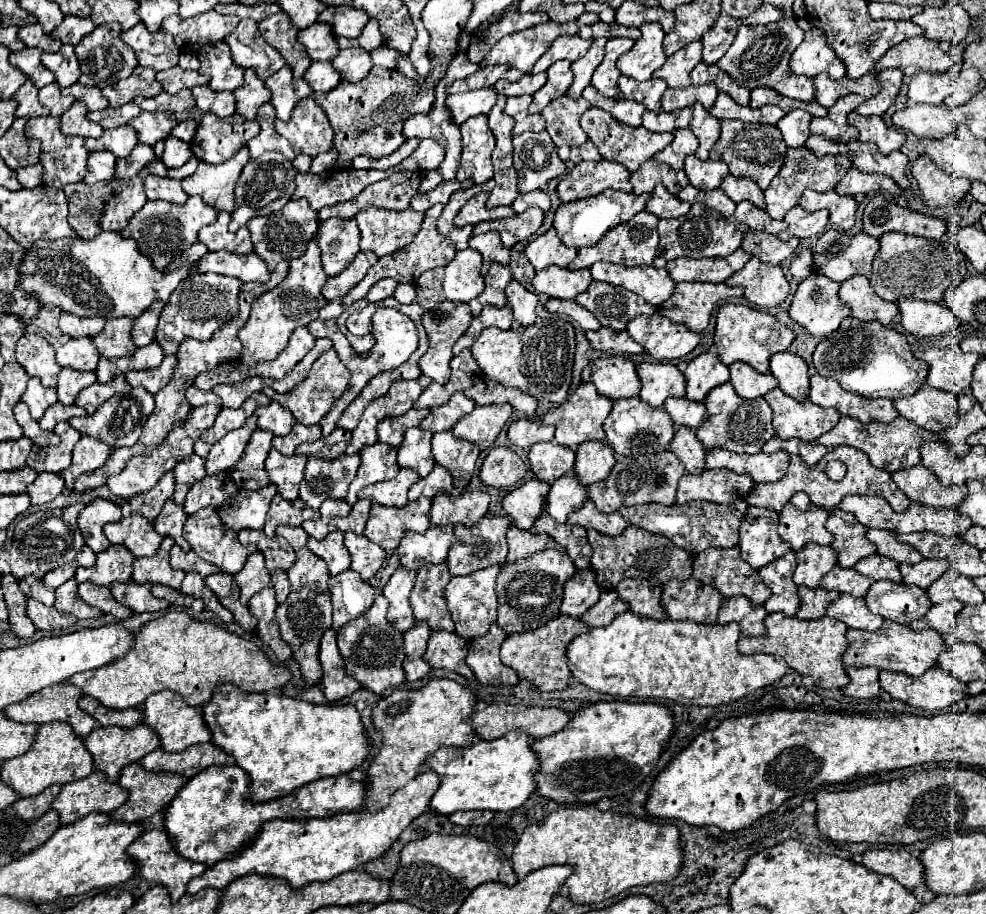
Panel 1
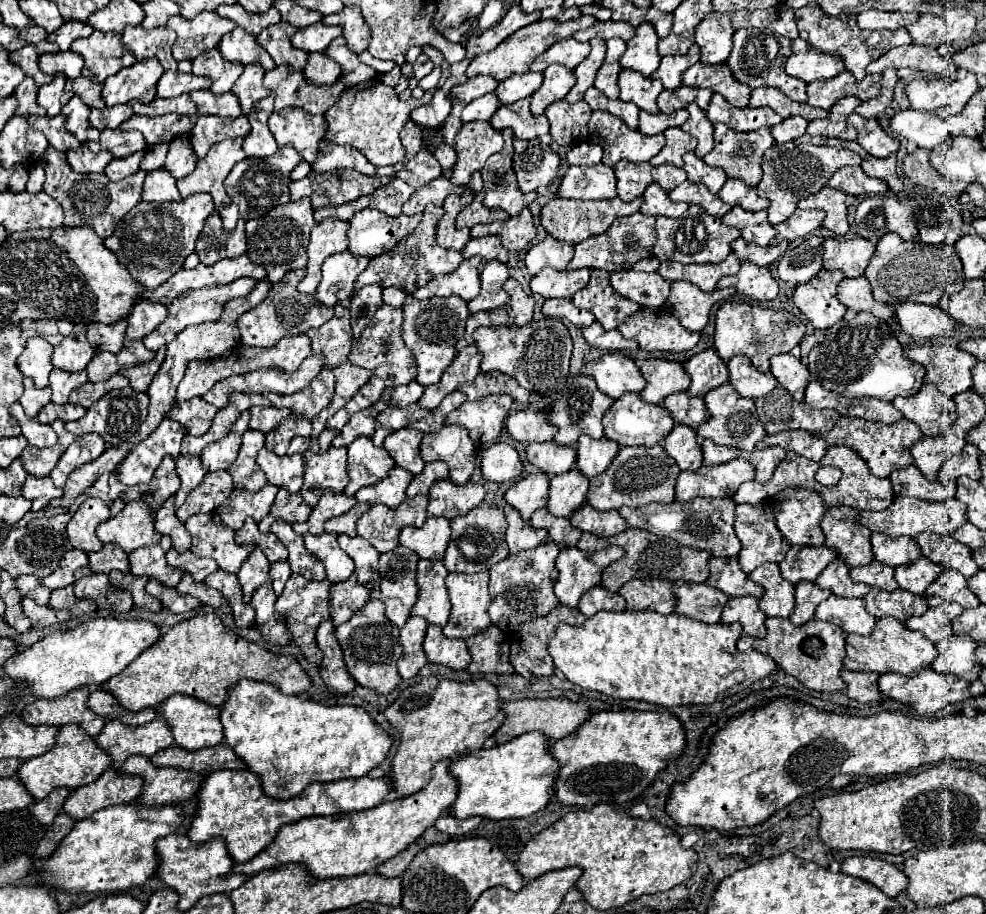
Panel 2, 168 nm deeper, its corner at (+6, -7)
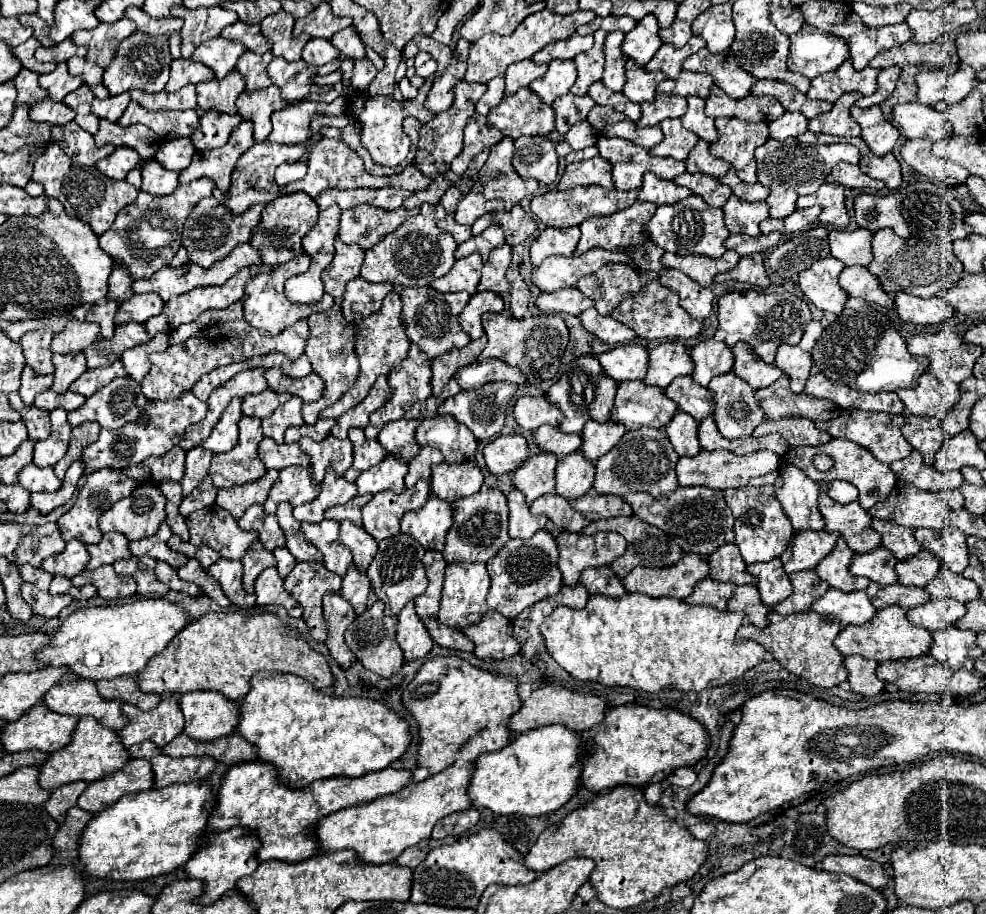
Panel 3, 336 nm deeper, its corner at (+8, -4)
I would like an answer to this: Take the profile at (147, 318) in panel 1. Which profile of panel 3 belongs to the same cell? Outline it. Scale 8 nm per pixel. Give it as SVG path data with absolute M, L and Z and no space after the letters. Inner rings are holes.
M156 293L132 295L128 301L120 303L118 313L116 313L116 325L128 323L128 321L144 323L146 319L154 317L156 313L160 313L162 307L164 307L164 301Z

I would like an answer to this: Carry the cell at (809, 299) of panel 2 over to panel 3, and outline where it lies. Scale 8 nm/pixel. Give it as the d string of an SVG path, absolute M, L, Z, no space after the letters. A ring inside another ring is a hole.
M830 255L816 261L804 273L800 273L798 283L806 299L812 301L822 311L840 315L848 299L846 291L838 285L838 275L842 273L844 267L846 265L842 261L836 261L836 257Z

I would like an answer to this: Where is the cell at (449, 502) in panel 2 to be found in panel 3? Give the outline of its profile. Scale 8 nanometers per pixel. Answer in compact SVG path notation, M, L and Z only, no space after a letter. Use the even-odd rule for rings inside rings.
M442 461L432 469L432 493L448 503L456 499L470 497L482 487L482 469L474 461L464 463L446 463Z

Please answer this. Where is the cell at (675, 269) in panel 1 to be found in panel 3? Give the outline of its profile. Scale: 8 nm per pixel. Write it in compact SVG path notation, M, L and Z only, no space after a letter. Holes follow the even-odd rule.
M726 251L720 259L712 259L706 255L688 255L688 257L680 257L674 253L664 253L662 263L666 269L680 269L684 271L690 279L694 279L696 283L708 287L714 281L714 275L718 273L726 273L730 269L736 267L740 255L736 251Z

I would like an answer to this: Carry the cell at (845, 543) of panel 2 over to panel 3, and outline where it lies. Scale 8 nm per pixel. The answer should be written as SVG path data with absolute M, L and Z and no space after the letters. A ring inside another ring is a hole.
M826 481L820 483L818 505L826 521L826 531L840 533L854 553L866 553L880 545L880 533L872 529L872 517L868 511L864 511L858 501L842 505L830 499Z

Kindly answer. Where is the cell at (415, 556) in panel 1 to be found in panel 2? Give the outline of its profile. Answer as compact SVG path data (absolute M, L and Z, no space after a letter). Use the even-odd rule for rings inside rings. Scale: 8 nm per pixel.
M426 520L422 528L406 526L400 532L400 546L412 550L422 560L442 560L450 540L448 520Z

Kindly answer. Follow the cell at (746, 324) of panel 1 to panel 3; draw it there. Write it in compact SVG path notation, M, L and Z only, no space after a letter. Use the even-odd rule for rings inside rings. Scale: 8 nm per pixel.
M748 289L748 293L728 293L722 295L718 301L718 329L724 331L724 341L728 347L734 347L738 341L744 341L756 351L758 357L762 357L766 363L774 363L776 349L782 343L798 345L802 339L802 333L806 325L810 323L810 309L808 303L794 295L794 293L760 293L754 289Z

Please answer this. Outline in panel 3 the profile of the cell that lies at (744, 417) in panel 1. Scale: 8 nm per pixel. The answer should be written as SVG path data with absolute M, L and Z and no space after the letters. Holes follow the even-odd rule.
M732 371L710 381L708 389L714 393L714 419L728 439L752 435L756 425L764 421L764 411L754 399L754 391L746 381L740 381Z

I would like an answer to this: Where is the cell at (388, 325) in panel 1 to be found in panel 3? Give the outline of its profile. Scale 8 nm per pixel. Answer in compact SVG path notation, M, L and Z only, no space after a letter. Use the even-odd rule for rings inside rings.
M334 299L334 305L326 311L318 311L312 313L308 317L308 325L310 325L310 337L306 341L306 355L312 363L312 369L324 379L326 387L324 387L324 395L320 397L320 401L314 403L306 403L302 407L302 419L304 423L314 423L318 419L318 413L332 405L336 399L340 399L340 395L350 389L358 377L358 357L354 353L354 327L344 319L342 309L340 309L342 299Z

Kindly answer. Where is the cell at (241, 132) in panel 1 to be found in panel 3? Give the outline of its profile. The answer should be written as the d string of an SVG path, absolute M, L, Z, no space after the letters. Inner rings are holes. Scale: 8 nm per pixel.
M202 113L200 129L190 137L198 151L210 151L216 147L224 147L230 139L234 127L242 121L240 115L224 115L224 113Z

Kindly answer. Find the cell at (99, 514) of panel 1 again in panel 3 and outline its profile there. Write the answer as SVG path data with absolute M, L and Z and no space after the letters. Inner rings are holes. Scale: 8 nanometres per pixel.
M100 469L96 473L88 473L80 491L78 491L78 497L76 497L76 503L74 507L64 513L56 523L58 523L58 529L62 533L62 539L64 541L70 541L70 539L80 539L82 543L98 543L102 539L102 531L98 529L98 517L110 509L116 501L124 499L124 497L130 497L132 491L136 489L138 481L126 477L124 473L118 473L116 469Z

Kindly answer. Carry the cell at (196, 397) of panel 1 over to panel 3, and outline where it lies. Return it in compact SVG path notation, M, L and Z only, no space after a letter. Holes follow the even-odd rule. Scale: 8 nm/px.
M186 391L180 399L172 401L148 401L148 405L140 411L138 419L130 425L124 425L122 429L100 429L98 439L84 449L80 459L84 461L84 473L100 471L104 467L124 469L130 465L136 465L144 461L150 455L164 455L168 449L180 443L184 429L192 423L198 423L204 419L208 411L208 405L200 401L194 393Z

